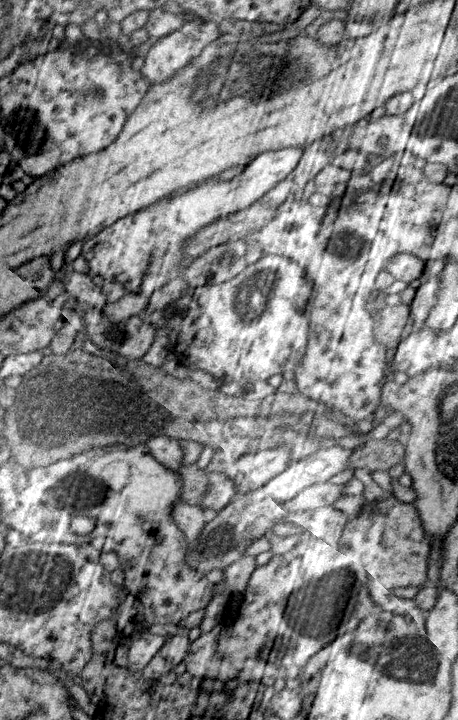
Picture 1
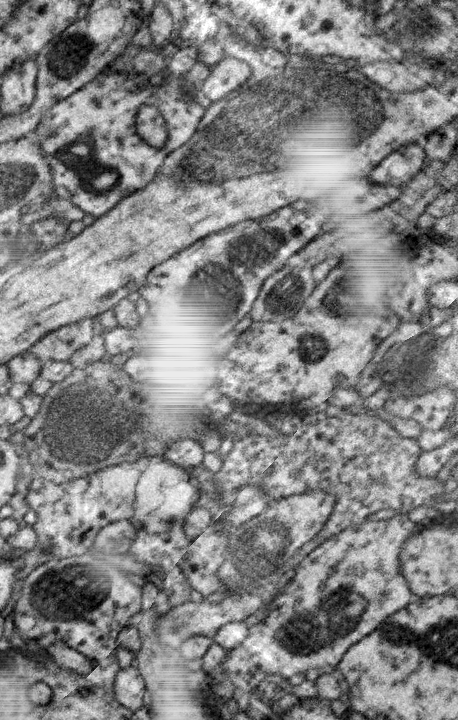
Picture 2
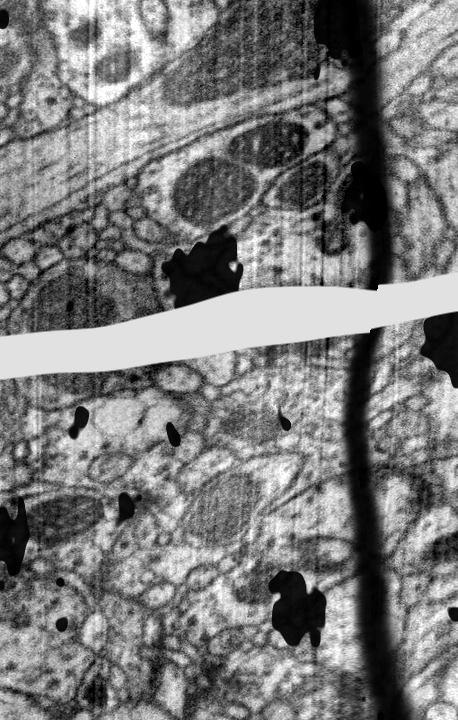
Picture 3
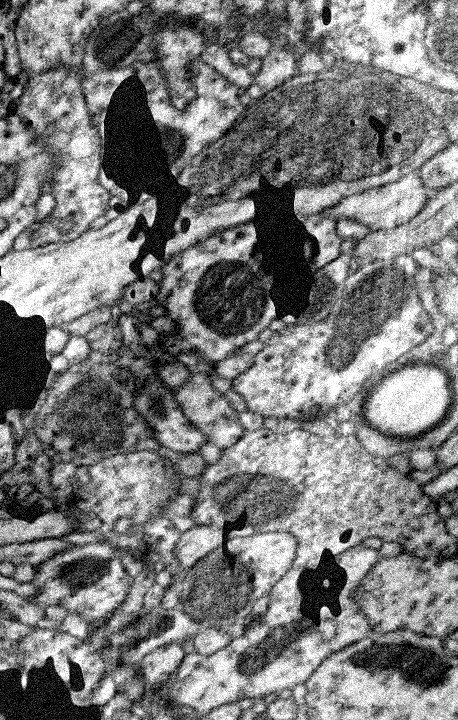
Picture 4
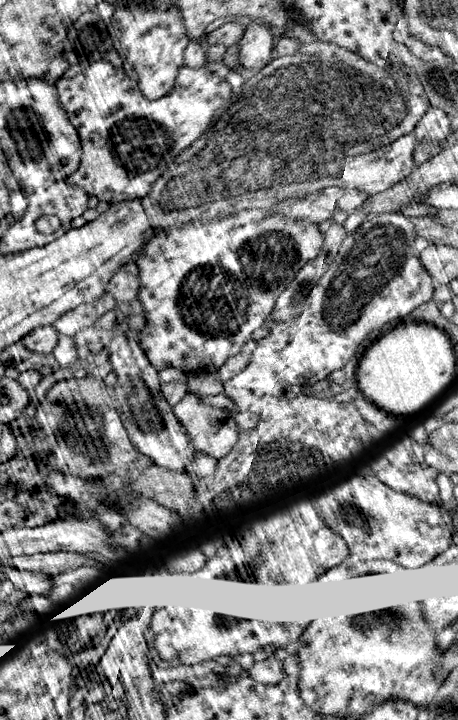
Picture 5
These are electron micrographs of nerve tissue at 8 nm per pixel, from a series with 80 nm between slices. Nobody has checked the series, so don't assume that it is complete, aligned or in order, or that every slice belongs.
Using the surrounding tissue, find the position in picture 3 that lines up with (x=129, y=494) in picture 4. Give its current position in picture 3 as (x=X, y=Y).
(x=115, y=435)

